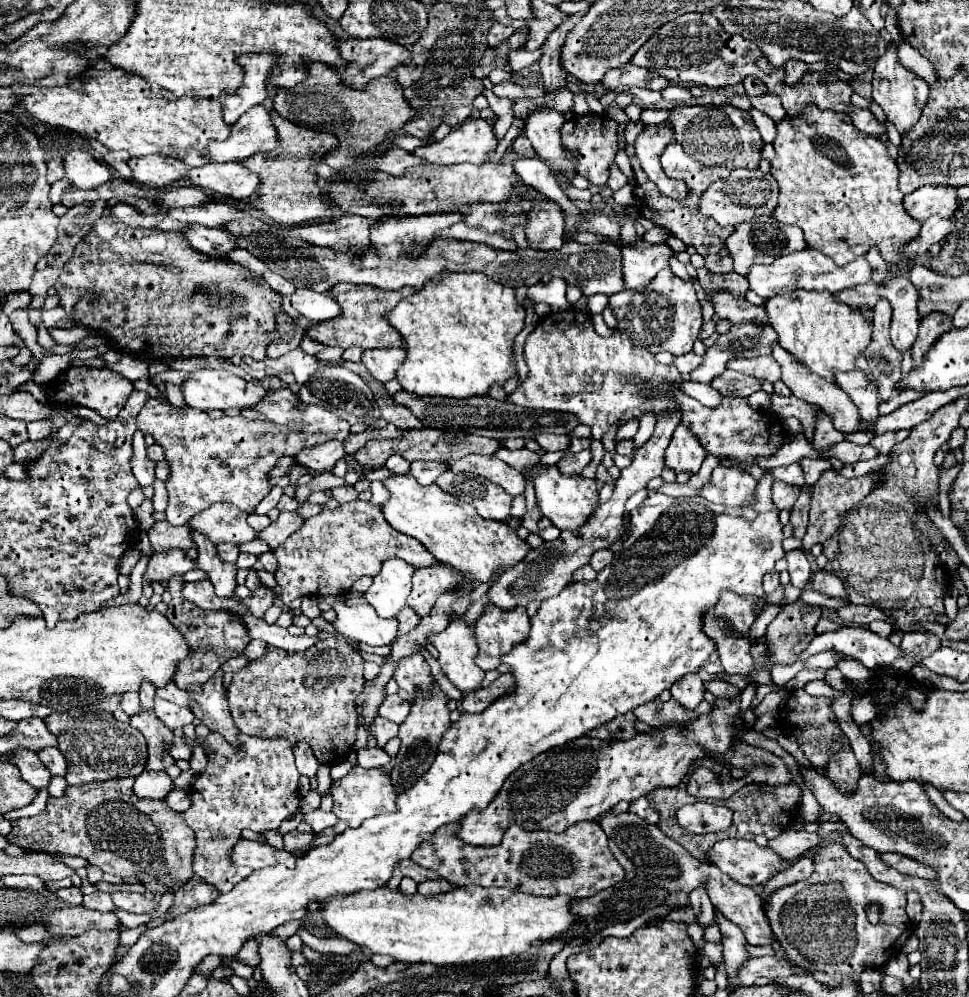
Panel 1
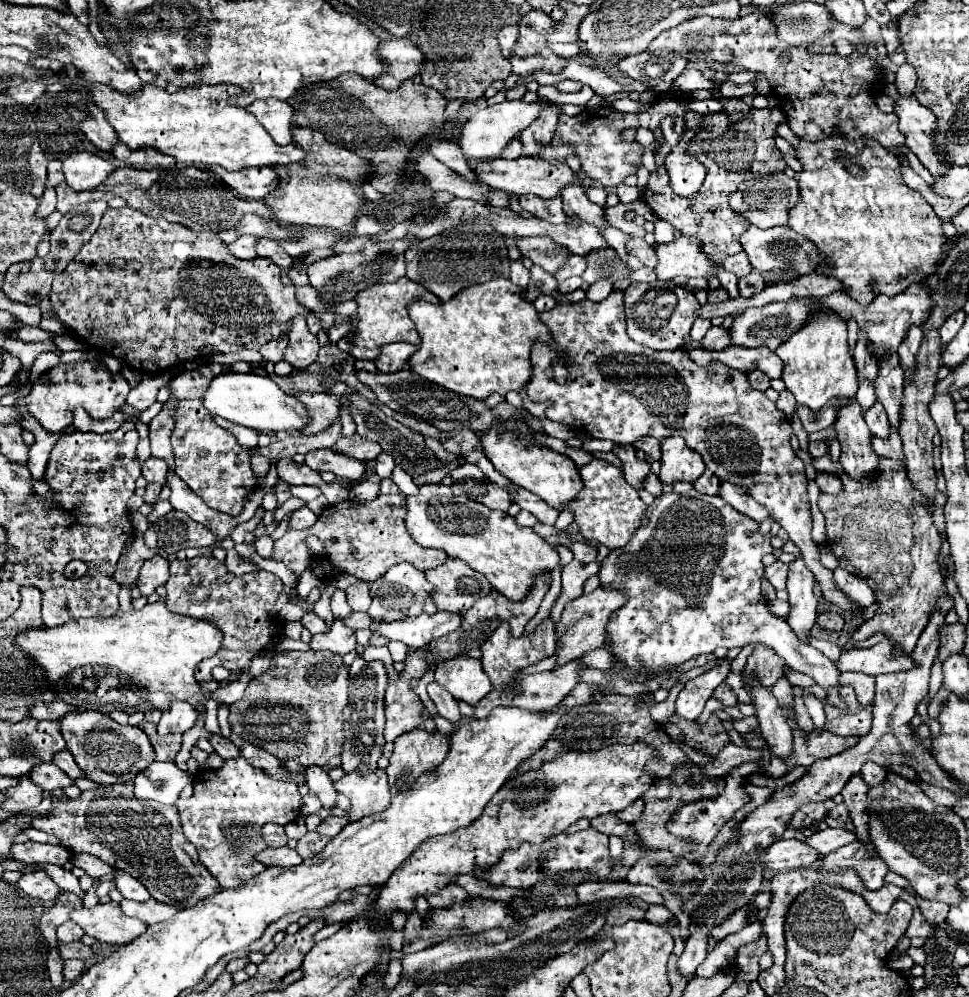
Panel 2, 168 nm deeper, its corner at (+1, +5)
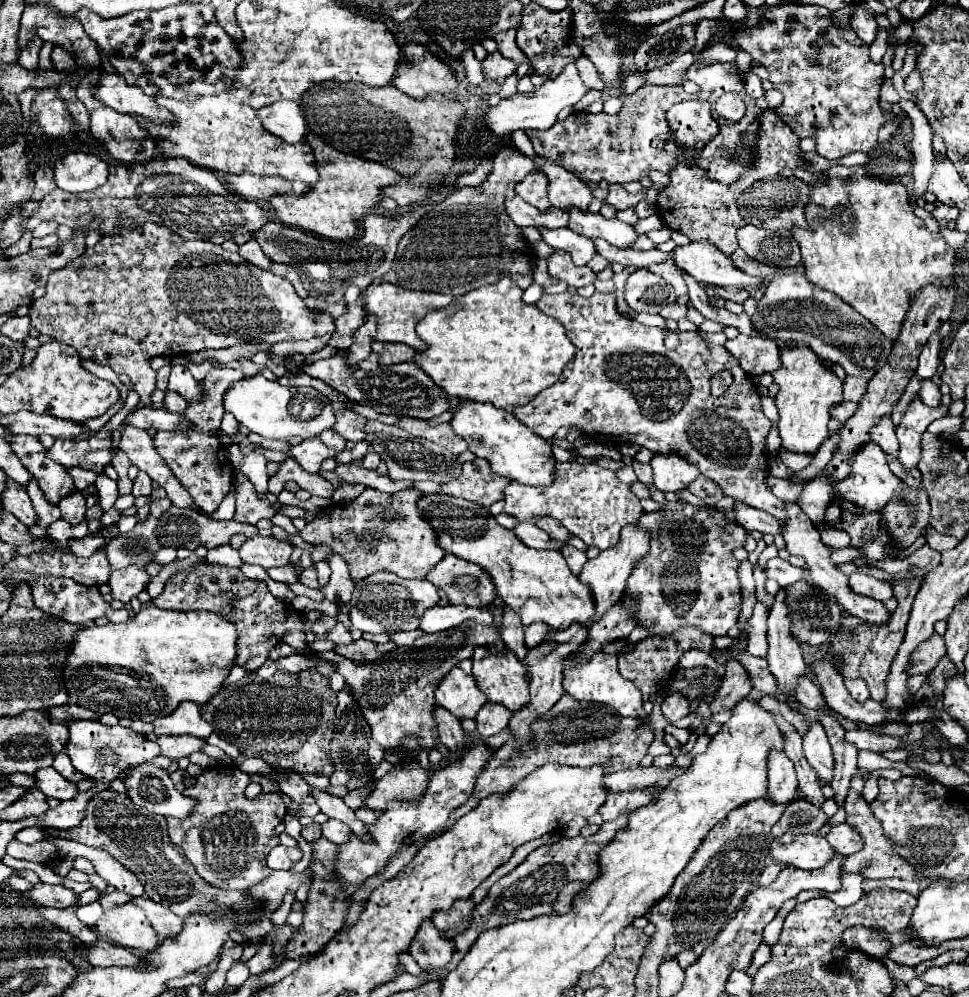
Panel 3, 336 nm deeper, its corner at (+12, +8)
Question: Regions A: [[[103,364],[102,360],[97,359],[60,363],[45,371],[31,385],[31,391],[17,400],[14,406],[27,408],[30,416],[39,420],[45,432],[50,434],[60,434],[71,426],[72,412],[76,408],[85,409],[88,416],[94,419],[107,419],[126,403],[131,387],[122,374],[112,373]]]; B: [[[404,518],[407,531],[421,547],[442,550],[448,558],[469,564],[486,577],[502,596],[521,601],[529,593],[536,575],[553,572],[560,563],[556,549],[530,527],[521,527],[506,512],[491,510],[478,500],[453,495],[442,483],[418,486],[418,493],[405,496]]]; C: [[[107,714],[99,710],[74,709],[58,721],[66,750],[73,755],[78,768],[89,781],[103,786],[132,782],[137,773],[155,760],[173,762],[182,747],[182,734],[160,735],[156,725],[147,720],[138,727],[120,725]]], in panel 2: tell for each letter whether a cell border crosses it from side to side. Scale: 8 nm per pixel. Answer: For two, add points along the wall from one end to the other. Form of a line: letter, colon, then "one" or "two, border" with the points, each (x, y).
A: one
B: one
C: two, border (139, 726), (148, 738), (156, 759)

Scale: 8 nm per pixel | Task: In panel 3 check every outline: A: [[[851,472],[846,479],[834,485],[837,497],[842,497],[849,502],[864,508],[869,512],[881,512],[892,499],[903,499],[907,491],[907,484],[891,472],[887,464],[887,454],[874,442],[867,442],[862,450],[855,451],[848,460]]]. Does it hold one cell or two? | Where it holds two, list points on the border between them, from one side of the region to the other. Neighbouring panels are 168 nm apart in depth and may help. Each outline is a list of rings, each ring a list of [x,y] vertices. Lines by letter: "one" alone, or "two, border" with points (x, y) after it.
A: one

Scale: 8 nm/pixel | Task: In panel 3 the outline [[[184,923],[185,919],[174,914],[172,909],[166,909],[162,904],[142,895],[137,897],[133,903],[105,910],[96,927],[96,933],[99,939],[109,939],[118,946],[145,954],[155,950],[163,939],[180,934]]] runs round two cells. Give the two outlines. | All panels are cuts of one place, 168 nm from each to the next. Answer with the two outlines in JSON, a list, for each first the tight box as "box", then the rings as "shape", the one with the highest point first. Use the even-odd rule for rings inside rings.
[{"box":[133,895,185,940],"shape":[[[145,895],[137,897],[133,903],[145,911],[148,921],[162,940],[175,937],[175,935],[182,932],[185,919],[174,914],[172,909],[166,909],[162,904],[150,900]]]},{"box":[96,903,162,954],"shape":[[[135,903],[117,906],[104,911],[96,927],[99,939],[109,939],[131,950],[145,954],[155,950],[162,939],[145,914]]]}]

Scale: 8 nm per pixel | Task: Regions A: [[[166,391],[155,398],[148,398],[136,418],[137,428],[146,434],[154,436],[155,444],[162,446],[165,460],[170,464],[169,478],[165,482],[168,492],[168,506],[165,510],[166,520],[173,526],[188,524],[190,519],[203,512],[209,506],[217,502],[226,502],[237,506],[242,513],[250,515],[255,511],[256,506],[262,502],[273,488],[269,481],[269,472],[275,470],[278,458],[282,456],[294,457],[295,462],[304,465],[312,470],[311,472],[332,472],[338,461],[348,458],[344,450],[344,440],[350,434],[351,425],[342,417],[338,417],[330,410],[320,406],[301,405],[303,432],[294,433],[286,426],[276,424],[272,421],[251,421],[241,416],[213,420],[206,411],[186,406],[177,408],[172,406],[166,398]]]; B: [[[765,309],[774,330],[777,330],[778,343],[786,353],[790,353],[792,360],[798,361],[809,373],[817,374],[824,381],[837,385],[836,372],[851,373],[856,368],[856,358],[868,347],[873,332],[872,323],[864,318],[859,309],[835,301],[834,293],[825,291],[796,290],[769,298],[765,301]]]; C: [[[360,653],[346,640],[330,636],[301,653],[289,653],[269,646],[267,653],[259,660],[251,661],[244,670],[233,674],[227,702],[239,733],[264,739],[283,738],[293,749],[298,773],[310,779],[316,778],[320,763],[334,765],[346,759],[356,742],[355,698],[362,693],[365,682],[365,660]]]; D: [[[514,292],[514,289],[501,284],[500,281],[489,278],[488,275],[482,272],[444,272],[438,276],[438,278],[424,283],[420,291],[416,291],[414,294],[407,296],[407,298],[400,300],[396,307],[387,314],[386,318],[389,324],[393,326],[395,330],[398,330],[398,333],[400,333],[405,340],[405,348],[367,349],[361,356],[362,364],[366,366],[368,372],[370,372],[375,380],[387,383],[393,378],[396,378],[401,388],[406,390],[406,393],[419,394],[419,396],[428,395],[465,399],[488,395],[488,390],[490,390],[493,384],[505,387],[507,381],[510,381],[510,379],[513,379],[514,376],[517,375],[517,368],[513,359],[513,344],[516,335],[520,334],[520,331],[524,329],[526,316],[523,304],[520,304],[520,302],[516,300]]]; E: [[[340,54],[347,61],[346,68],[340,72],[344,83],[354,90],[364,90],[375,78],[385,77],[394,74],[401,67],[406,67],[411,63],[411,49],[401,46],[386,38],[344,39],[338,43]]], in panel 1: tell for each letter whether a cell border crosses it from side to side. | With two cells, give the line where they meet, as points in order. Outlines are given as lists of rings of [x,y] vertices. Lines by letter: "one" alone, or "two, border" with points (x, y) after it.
A: two, border (341, 442), (328, 440), (323, 444), (302, 449), (296, 457)
B: one
C: two, border (294, 749), (297, 744), (304, 741), (312, 750), (314, 756), (321, 762)
D: two, border (405, 348), (405, 358), (398, 367), (394, 375), (395, 377)
E: one

